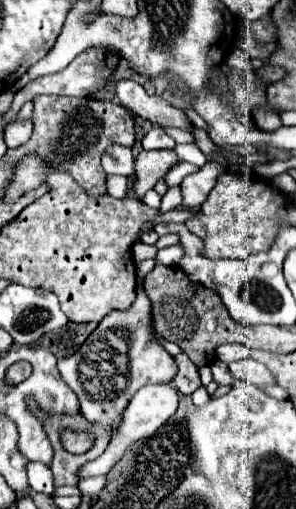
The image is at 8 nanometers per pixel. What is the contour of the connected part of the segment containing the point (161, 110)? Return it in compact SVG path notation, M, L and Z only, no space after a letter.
M117 81L117 97L123 107L133 111L135 115L149 119L153 125L159 127L177 127L183 131L193 131L193 123L187 119L187 115L167 103L163 97L147 95L145 89L135 81Z

